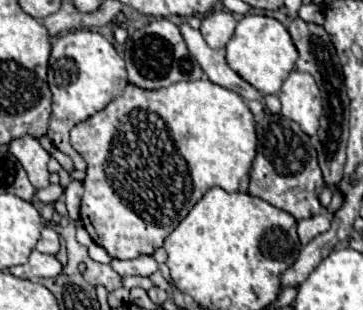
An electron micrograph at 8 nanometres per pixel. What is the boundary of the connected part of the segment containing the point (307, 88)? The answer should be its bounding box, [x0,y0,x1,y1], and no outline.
[279,70,323,136]

